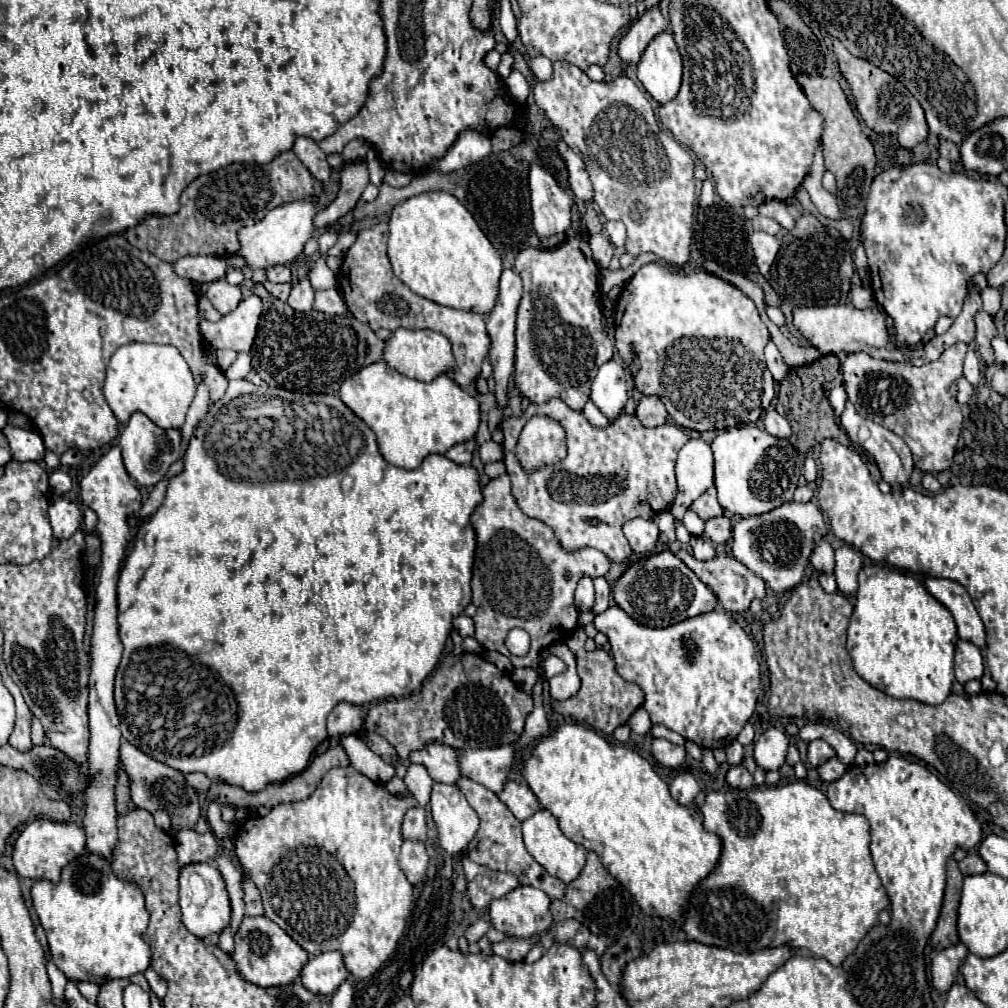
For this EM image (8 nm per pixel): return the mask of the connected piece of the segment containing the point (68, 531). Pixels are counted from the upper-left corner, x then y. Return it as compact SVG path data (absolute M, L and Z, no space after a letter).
M58 497L50 503L48 515L50 515L54 537L58 539L70 537L82 525L82 511L78 509L78 505L70 503L64 497Z

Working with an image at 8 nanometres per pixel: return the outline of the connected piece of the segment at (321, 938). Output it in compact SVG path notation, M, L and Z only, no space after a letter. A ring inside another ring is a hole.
M352 765L348 767L338 767L338 769L330 769L326 773L326 777L322 777L322 781L318 783L318 789L304 801L296 801L296 803L286 803L286 805L278 805L274 807L266 817L252 817L246 819L236 835L236 849L234 849L234 857L240 863L240 869L250 877L250 881L260 889L262 893L262 901L264 901L264 909L266 909L266 917L272 919L274 923L278 923L302 949L306 949L310 955L318 955L318 953L326 953L326 951L340 951L344 953L344 963L348 967L348 971L352 973L354 979L366 979L370 977L388 957L390 953L396 949L398 939L404 933L406 927L406 919L410 915L410 905L412 905L412 885L408 883L404 871L398 865L398 853L400 853L400 845L402 845L402 835L400 835L400 827L402 827L402 819L406 815L408 809L418 807L418 801L414 797L394 797L390 795L382 783L374 783L370 781L366 775L362 775L360 771L356 771Z

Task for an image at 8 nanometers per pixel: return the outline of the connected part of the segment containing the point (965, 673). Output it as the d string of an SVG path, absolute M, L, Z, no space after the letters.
M960 639L956 643L956 657L954 657L954 671L956 671L956 681L966 683L970 679L980 679L984 673L984 661L980 649L970 643Z

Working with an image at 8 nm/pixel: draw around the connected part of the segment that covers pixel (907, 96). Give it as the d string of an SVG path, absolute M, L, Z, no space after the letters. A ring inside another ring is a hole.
M838 39L834 41L834 53L838 57L838 67L844 79L850 85L850 91L856 101L856 109L860 113L860 119L864 125L876 133L896 133L900 141L908 145L918 145L920 141L926 141L928 137L928 125L924 119L924 109L916 101L916 97L892 75L882 71L880 67L868 63L866 59L854 57Z

